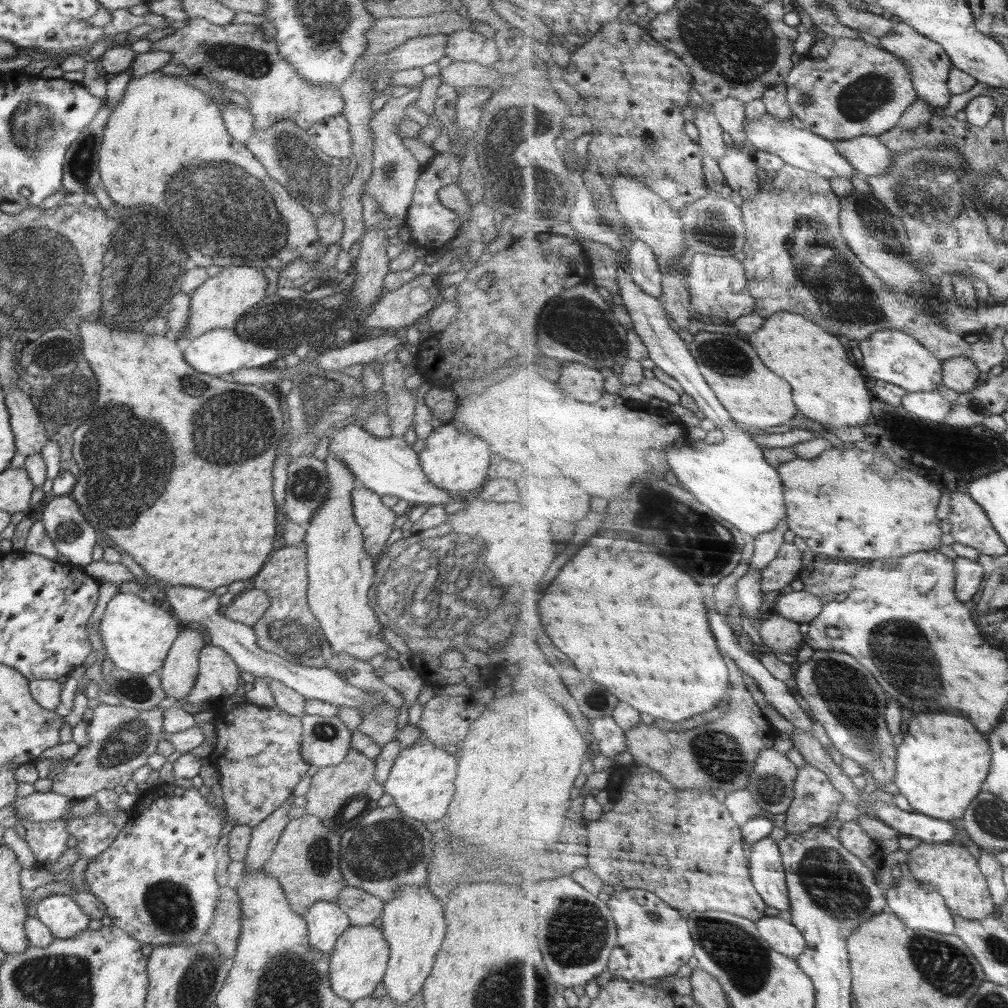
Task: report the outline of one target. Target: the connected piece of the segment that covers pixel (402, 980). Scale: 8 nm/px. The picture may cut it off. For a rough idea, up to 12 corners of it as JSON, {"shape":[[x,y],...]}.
{"shape":[[428,888],[383,903],[383,982],[402,1007],[420,992],[446,932]]}

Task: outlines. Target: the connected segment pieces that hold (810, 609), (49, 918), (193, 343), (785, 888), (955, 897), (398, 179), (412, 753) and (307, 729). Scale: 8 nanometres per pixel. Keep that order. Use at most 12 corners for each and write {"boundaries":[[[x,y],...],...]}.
{"boundaries":[[[806,590],[783,593],[777,615],[812,623],[826,608]],[[66,895],[34,906],[52,936],[65,939],[88,928],[91,918]],[[215,328],[183,346],[198,372],[225,376],[272,363],[279,350]],[[759,840],[751,873],[760,896],[782,915],[792,910],[779,841]],[[922,841],[913,878],[936,883],[956,917],[999,911],[979,858],[961,842]],[[419,89],[373,111],[366,193],[405,219],[421,164],[396,126]],[[431,742],[398,754],[383,784],[423,823],[453,800],[456,755]],[[304,713],[302,759],[344,762],[351,730],[337,716]]]}

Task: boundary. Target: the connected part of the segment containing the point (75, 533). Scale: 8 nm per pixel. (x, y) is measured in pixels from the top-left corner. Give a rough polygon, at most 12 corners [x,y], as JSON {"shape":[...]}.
{"shape":[[69,495],[45,500],[46,534],[68,562],[93,561],[100,535]]}

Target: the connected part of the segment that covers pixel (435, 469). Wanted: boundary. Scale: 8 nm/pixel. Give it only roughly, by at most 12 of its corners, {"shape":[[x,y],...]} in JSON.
{"shape":[[451,423],[418,454],[424,474],[464,496],[482,488],[488,444]]}

